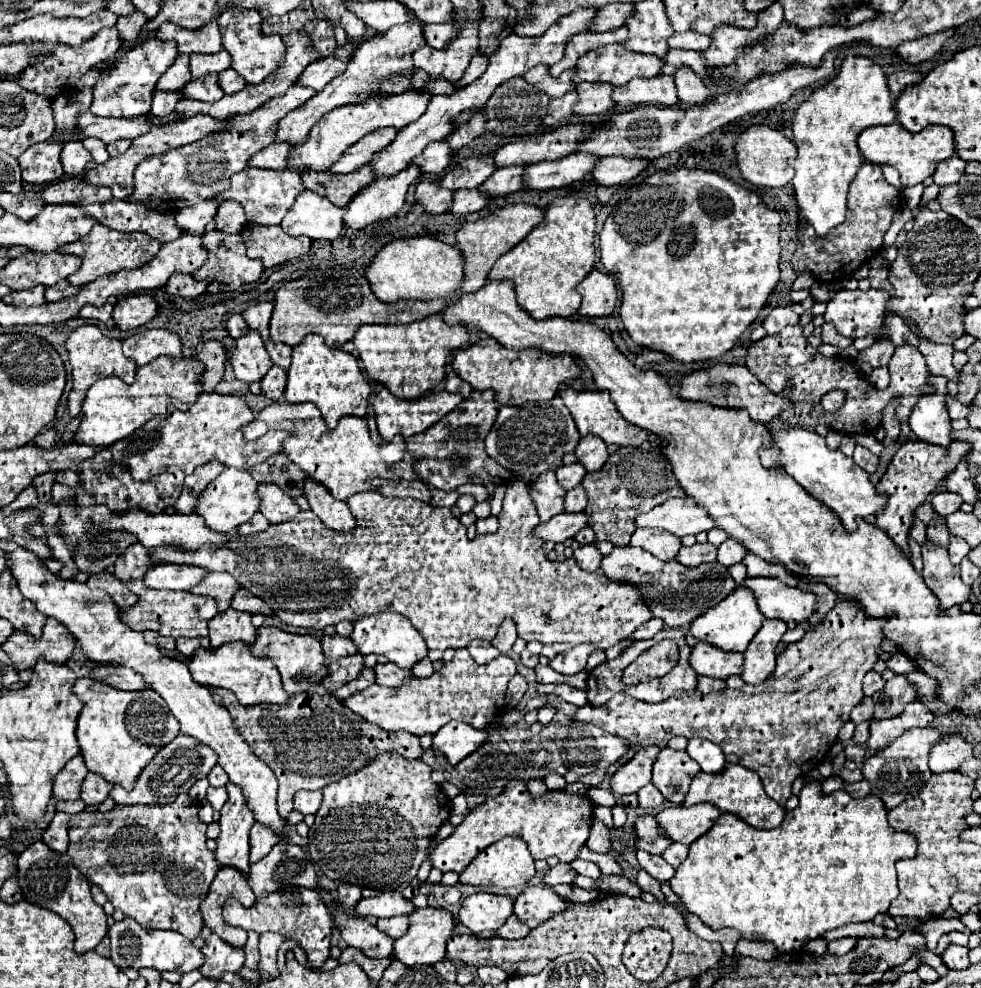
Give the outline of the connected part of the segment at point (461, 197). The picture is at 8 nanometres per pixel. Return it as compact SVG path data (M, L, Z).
M477 188L475 190L459 190L459 192L455 192L451 212L455 216L467 216L469 212L479 212L481 208L485 208L487 202L489 202L489 194L483 194Z

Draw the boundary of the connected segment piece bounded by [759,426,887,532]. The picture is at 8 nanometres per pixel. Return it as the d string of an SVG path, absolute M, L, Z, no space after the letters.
M781 428L769 430L771 444L759 449L761 464L765 468L783 468L797 484L801 484L813 498L827 504L827 508L839 518L847 532L857 528L857 518L877 514L885 508L887 496L875 494L869 474L859 468L853 458L841 454L839 450L829 450L825 438L815 430L805 428Z

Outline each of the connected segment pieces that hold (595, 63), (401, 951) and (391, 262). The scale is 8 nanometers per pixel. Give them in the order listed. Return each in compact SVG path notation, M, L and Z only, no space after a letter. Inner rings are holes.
M619 44L597 48L575 66L575 84L579 82L607 82L613 86L623 86L631 78L653 78L663 66L661 58L649 54L629 52Z
M419 908L409 916L409 930L393 944L393 958L405 966L429 964L445 958L445 942L453 932L453 914L447 910Z
M415 236L415 238L401 238L385 244L371 264L365 270L365 276L371 284L373 294L381 302L395 302L395 300L433 300L433 298L453 298L457 284L463 280L463 256L457 246L449 246L429 236Z

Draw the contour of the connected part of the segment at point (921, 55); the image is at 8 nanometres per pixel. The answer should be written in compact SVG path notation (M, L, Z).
M943 30L943 32L929 34L929 36L921 36L921 38L911 40L911 42L903 42L903 44L899 44L897 52L899 52L907 62L919 64L919 62L931 58L933 54L937 54L945 40L947 40L947 32Z

